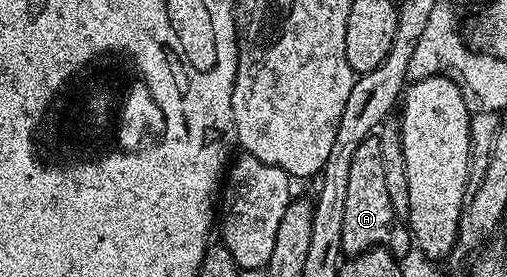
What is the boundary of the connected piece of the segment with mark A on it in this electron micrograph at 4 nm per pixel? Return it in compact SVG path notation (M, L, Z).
M380 136L363 139L351 159L351 172L347 178L347 199L343 214L342 254L356 255L367 249L388 249L394 255L402 255L411 249L411 234L406 222L391 207L391 195L387 195L387 179L383 176L383 151Z

